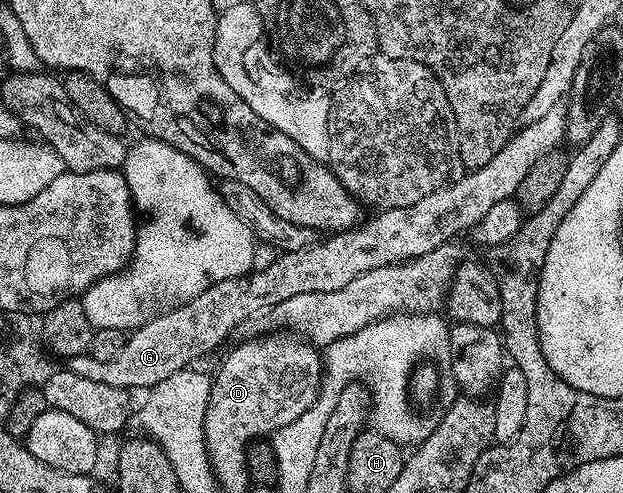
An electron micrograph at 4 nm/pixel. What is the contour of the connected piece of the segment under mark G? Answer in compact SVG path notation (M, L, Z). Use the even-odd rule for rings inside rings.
M561 108L553 109L547 112L539 120L522 125L520 129L513 134L506 143L505 147L491 157L487 163L477 169L470 169L462 173L457 181L423 196L423 200L415 200L415 204L410 206L391 206L382 209L373 219L362 221L353 227L352 230L343 230L333 232L328 235L329 238L318 240L311 246L305 246L301 250L291 250L282 253L277 261L272 262L267 268L262 270L254 269L252 272L243 276L235 276L231 280L223 280L207 292L199 292L195 300L184 302L181 306L176 306L174 310L167 310L164 314L157 315L147 324L143 324L138 330L132 331L126 337L123 349L119 351L119 356L114 356L112 360L95 360L87 354L80 354L74 358L68 359L67 368L75 372L75 376L83 376L86 380L99 380L103 384L111 384L115 388L123 388L130 392L136 390L144 391L159 384L161 380L171 376L172 373L192 367L196 358L201 358L204 354L209 354L212 350L217 350L229 338L229 333L236 326L244 324L248 318L256 319L264 315L273 307L283 304L283 300L291 300L291 296L300 296L303 292L335 292L335 288L343 288L343 284L351 284L355 276L363 272L371 272L375 268L391 266L395 262L407 262L411 258L418 258L435 248L439 248L444 242L452 241L458 237L460 230L472 231L477 223L487 216L487 212L495 204L503 200L513 198L516 195L519 184L523 184L523 176L531 172L531 167L539 156L552 154L558 149L557 146L565 138L565 116L566 111Z

